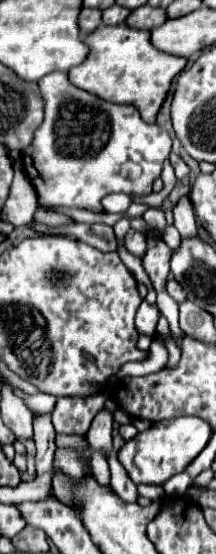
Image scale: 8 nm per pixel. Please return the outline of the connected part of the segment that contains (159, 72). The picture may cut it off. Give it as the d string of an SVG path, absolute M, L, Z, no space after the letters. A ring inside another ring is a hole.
M123 24L99 26L87 34L83 42L89 46L89 54L85 62L67 72L69 82L73 82L73 86L79 90L89 90L89 94L95 94L103 100L131 104L141 112L145 122L155 122L171 80L185 68L187 60L155 50L149 42L149 32L133 30Z

